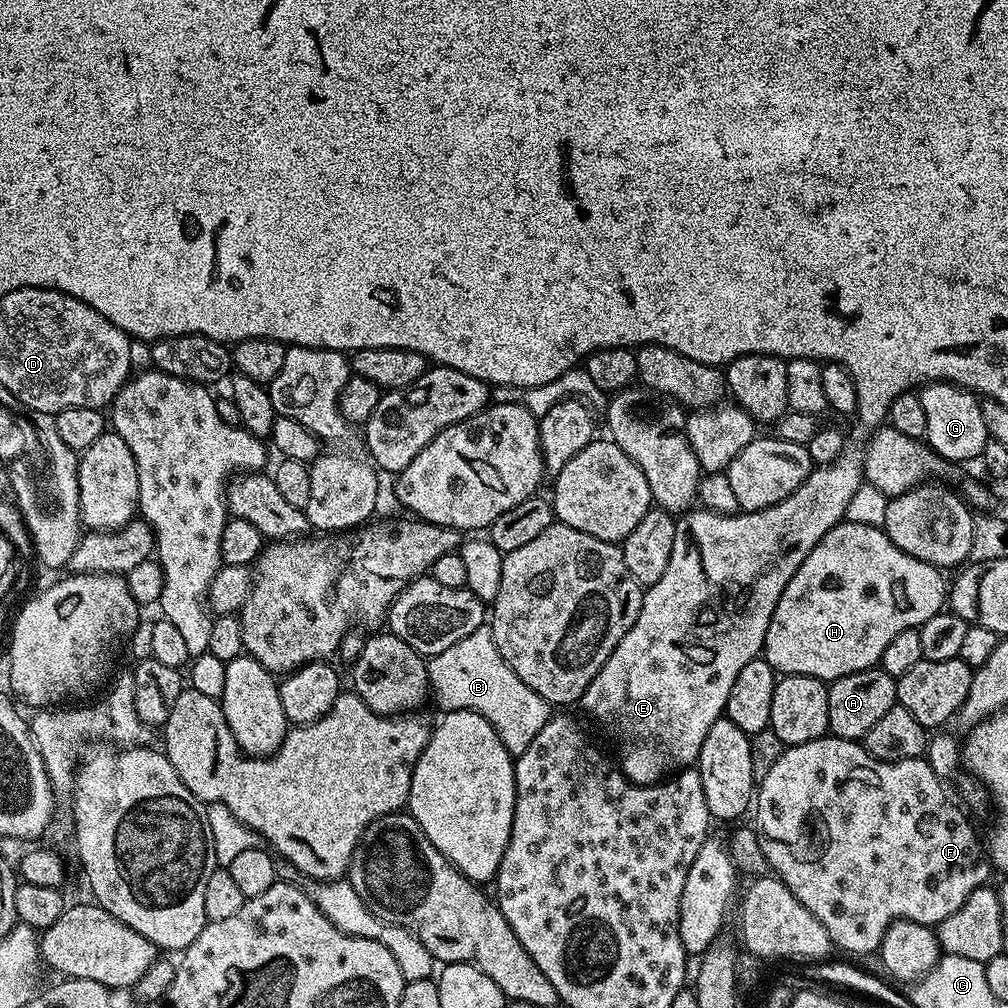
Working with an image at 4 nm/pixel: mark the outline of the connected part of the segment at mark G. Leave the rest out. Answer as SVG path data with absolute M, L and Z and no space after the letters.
M933 380L919 389L922 411L926 414L926 430L923 439L932 451L949 462L956 460L979 461L988 441L986 422L982 419L982 406L975 392L947 384L945 380Z

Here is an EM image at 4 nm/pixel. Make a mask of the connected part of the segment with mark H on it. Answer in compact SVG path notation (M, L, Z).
M845 518L839 524L829 527L826 535L818 542L818 546L814 546L814 550L810 550L810 554L806 554L806 558L802 562L802 566L798 566L794 578L790 578L790 582L786 582L786 590L782 590L782 598L778 598L778 606L774 606L770 626L766 626L766 638L762 649L763 659L767 660L768 665L776 669L777 673L789 676L813 676L825 682L837 680L846 674L854 674L858 670L877 667L882 658L882 650L886 650L886 646L890 646L890 642L894 642L894 638L898 638L898 634L902 634L902 630L919 628L926 622L926 618L934 618L934 614L938 614L945 607L946 580L944 584L944 576L945 573L941 569L930 566L918 558L910 558L910 554L898 550L898 546L894 546L894 542L890 542L890 538L884 533L883 528L866 526L862 522L850 522Z

